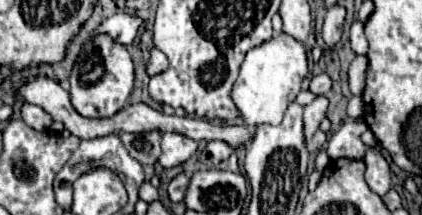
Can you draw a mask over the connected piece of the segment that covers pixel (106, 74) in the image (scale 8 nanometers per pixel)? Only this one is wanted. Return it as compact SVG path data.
M98 36L86 42L74 62L70 74L70 100L74 110L84 118L108 118L114 116L124 104L134 86L134 68L128 50L108 36Z

